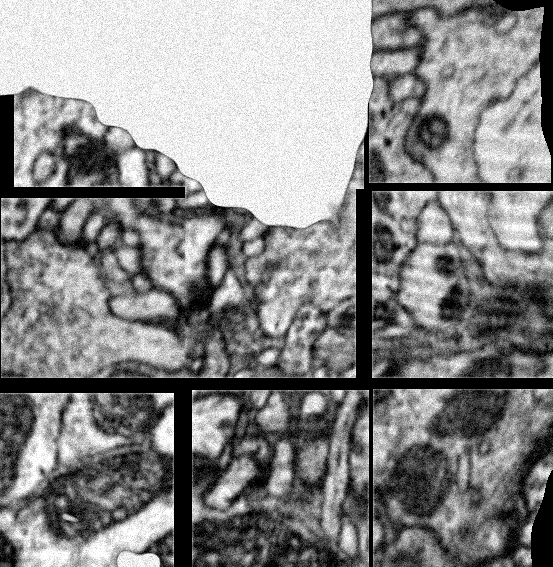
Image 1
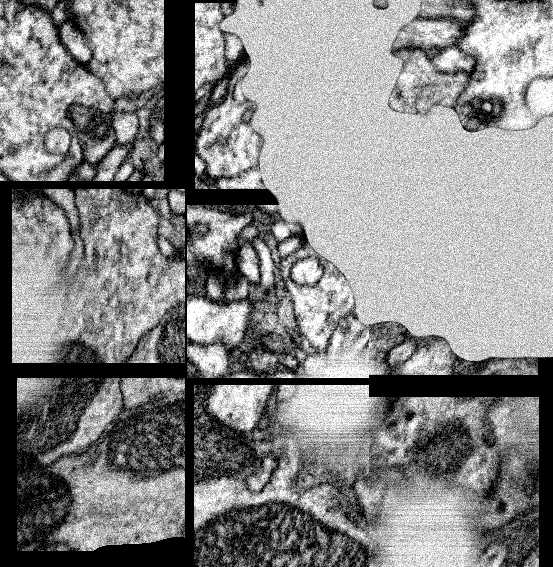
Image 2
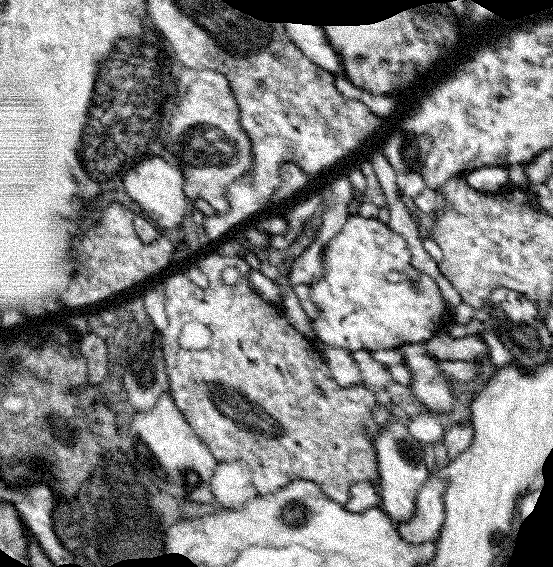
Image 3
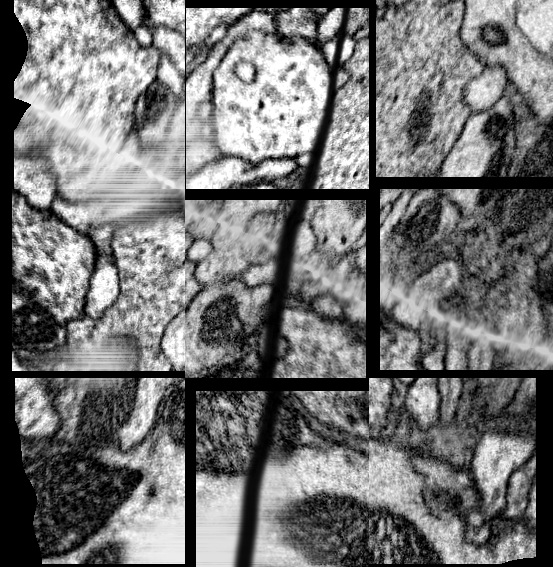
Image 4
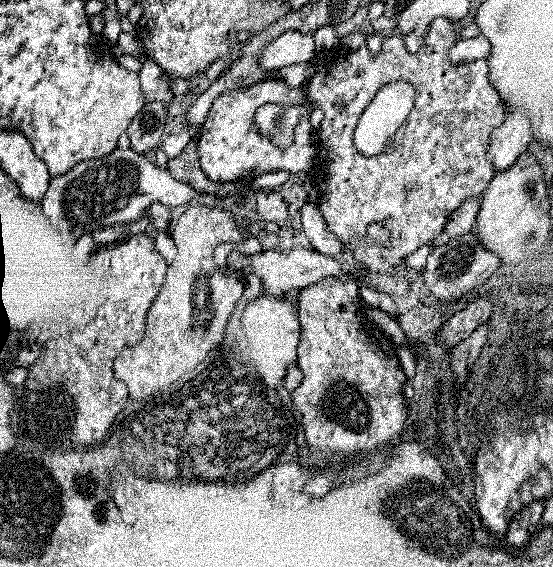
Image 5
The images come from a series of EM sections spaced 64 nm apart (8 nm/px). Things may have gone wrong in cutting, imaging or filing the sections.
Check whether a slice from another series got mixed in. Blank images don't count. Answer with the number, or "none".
none

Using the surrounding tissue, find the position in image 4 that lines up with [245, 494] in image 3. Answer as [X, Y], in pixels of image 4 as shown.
[488, 77]

